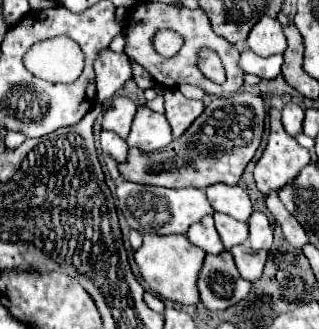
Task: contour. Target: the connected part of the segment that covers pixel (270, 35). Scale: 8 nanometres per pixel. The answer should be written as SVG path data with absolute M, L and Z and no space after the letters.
M265 16L261 18L253 30L249 32L247 46L259 54L259 56L271 56L271 54L283 54L287 48L287 40L283 34L283 26L277 18Z

